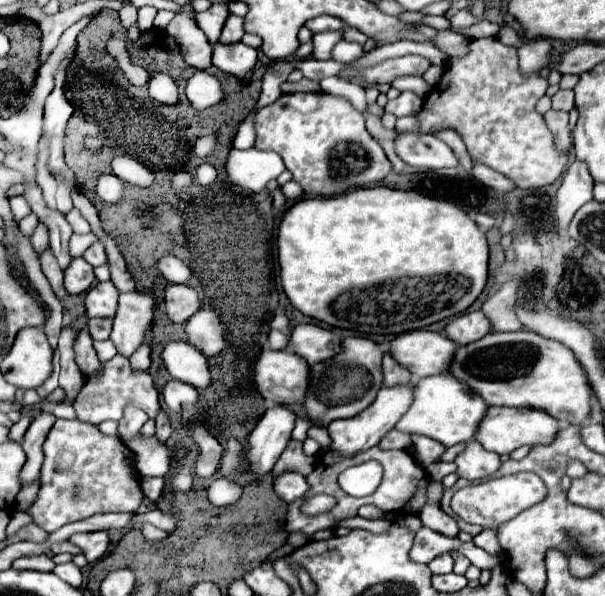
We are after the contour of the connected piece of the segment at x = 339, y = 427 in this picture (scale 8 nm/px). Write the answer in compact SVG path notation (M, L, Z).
M410 381L404 387L382 387L376 395L376 401L368 409L364 409L358 417L352 417L352 419L346 419L346 421L332 421L328 425L328 433L330 433L332 443L326 451L334 451L334 453L340 453L340 455L352 457L356 453L362 453L364 449L378 445L378 441L388 431L392 431L394 425L398 423L398 419L408 411L408 407L412 403L412 383L414 381Z

